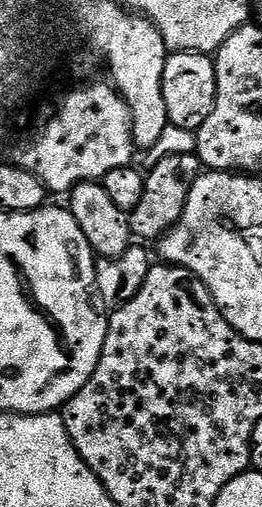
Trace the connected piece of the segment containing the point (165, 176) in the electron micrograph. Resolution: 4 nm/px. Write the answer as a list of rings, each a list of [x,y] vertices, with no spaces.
[[[176,153],[176,157],[164,157],[164,161],[156,161],[156,165],[145,172],[144,193],[140,197],[140,202],[137,203],[136,209],[128,213],[131,236],[152,243],[168,234],[176,225],[176,221],[184,217],[188,193],[192,193],[192,185],[196,185],[202,174],[202,162],[195,153]]]

